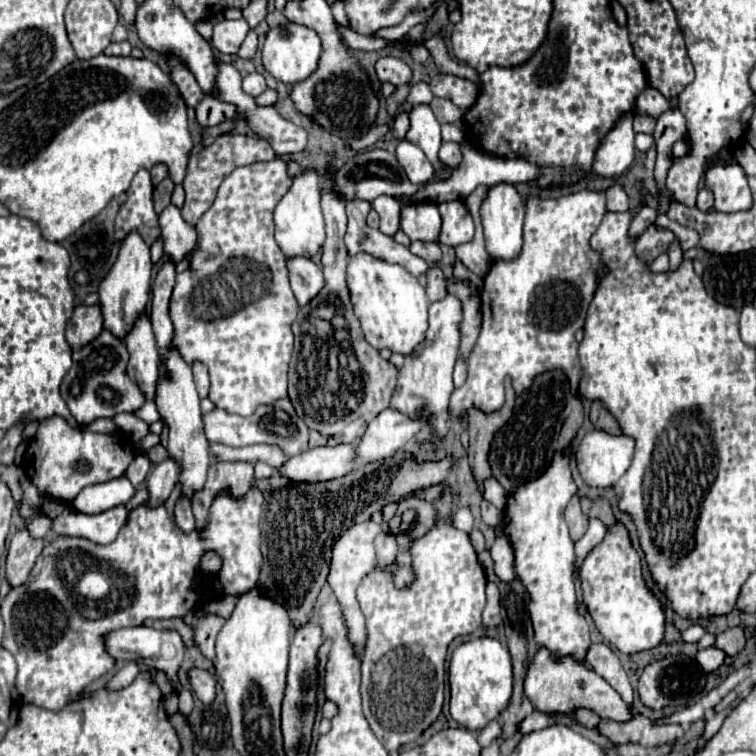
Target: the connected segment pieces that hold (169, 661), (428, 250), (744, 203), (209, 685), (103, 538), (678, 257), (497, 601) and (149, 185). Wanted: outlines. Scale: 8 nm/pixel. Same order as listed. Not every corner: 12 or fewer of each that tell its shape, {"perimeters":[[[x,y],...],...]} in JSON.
{"perimeters":[[[147,626],[107,634],[115,660],[141,662],[165,672],[179,711],[194,698],[177,675],[185,644],[177,630]],[[413,242],[409,250],[427,264],[441,260],[435,242]],[[713,164],[705,186],[717,212],[753,206],[753,194],[739,164]],[[191,668],[191,688],[209,704],[215,698],[215,678],[207,670]],[[67,506],[53,532],[111,544],[125,524],[125,506],[81,514]],[[675,240],[669,246],[669,270],[677,270],[683,252],[679,248],[679,242]],[[487,584],[483,624],[501,624],[501,596],[497,584]],[[135,174],[119,206],[115,240],[133,230],[149,246],[161,236],[153,210],[153,182]]]}

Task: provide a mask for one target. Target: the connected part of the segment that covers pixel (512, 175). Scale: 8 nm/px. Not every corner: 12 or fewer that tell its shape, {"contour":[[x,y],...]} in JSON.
{"contour":[[461,148],[449,178],[433,180],[400,202],[451,202],[479,184],[519,184],[539,174],[525,160]]}

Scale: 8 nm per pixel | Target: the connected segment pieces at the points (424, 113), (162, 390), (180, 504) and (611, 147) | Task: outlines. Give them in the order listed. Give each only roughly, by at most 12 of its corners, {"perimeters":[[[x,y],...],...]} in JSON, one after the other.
{"perimeters":[[[429,106],[411,110],[407,140],[425,152],[435,170],[447,170],[439,160],[441,126]],[[171,350],[155,404],[169,428],[177,484],[201,492],[213,458],[207,454],[191,366]],[[177,500],[175,518],[185,534],[193,532],[195,520],[189,500]],[[631,114],[603,138],[593,172],[613,178],[635,158]]]}

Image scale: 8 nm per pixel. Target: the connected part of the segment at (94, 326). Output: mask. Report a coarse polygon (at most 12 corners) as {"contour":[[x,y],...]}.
{"contour":[[75,306],[67,324],[71,350],[93,342],[103,330],[99,306]]}

